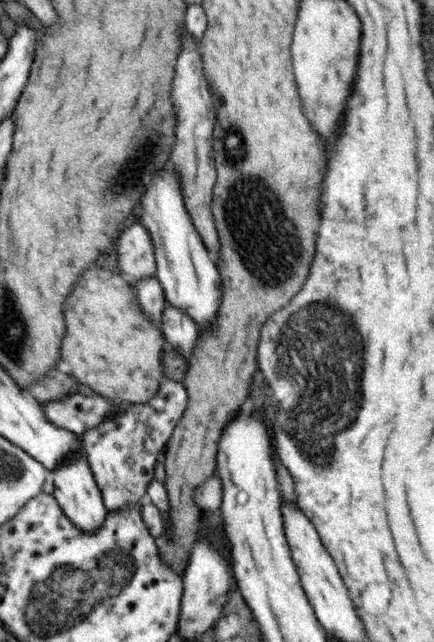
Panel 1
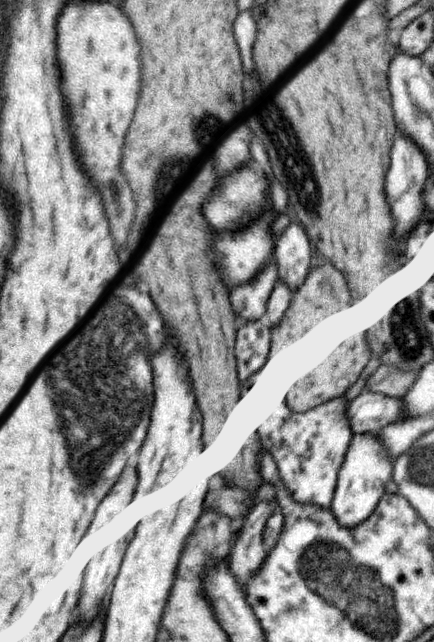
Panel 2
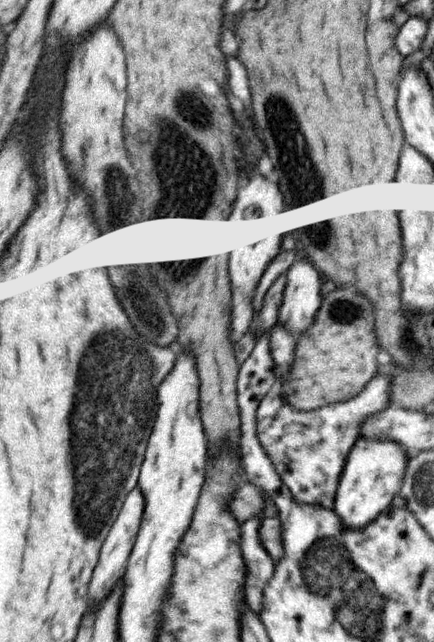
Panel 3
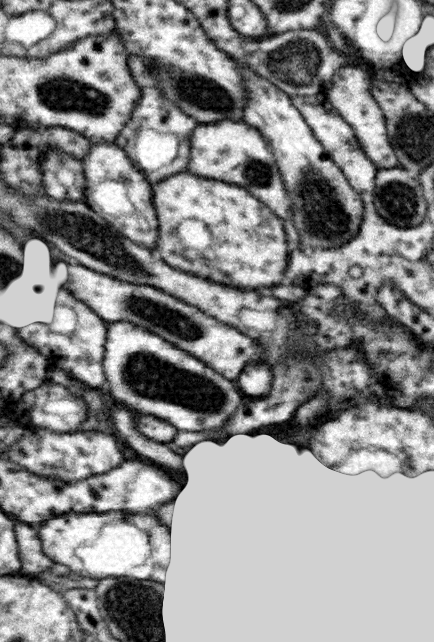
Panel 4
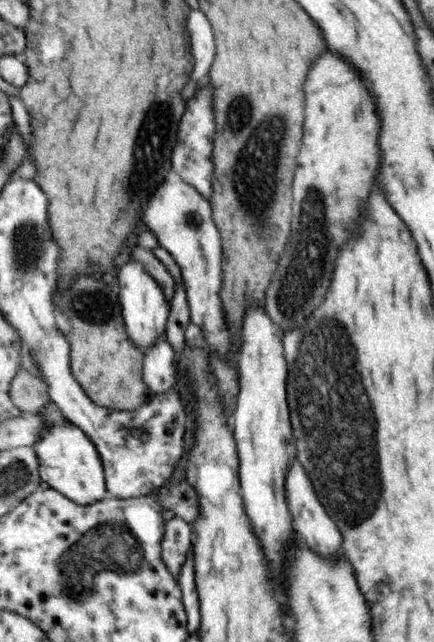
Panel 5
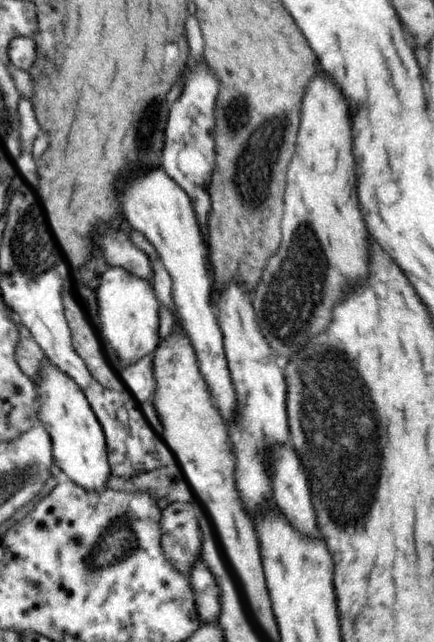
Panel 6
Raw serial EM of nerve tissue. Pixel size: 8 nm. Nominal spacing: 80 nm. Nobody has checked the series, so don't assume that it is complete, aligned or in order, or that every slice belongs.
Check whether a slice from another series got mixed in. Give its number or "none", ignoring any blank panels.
4

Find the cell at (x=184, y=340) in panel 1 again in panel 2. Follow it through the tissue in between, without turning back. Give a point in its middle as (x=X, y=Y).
(x=249, y=302)

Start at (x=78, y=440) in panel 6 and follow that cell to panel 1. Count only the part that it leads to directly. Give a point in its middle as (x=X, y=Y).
(x=77, y=493)

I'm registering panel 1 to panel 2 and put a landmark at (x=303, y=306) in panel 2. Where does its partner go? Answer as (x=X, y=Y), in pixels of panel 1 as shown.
(x=120, y=314)

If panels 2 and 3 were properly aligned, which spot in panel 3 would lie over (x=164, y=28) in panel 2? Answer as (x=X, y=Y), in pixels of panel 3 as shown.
(x=147, y=15)

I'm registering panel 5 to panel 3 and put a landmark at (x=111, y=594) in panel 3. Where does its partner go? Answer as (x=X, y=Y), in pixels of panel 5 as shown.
(x=322, y=586)

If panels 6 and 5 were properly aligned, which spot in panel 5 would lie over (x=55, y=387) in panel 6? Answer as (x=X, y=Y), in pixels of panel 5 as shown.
(x=47, y=412)

